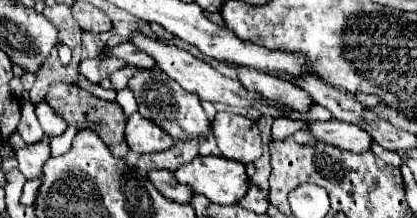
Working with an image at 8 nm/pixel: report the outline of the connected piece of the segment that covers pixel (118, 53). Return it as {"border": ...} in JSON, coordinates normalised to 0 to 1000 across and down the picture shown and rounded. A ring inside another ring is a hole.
{"border":[[[300,193],[300,202],[276,211],[276,220],[247,220],[247,239],[252,239],[261,266],[285,266],[285,275],[295,275],[300,294],[314,294],[314,303],[329,303],[329,312],[367,312],[367,303],[372,303],[367,266],[357,266],[353,248],[324,229],[314,193]]]}

